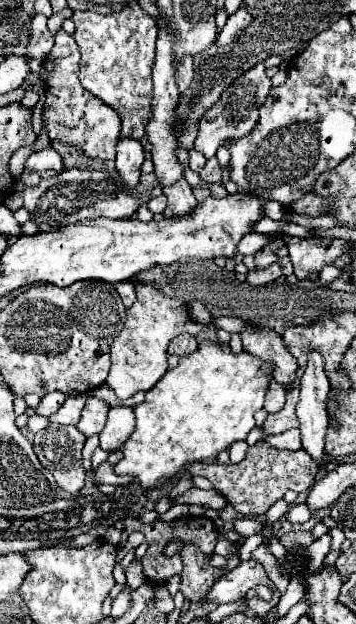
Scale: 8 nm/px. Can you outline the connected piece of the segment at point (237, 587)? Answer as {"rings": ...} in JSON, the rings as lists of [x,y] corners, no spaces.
{"rings":[[[250,559],[250,561],[240,563],[236,569],[228,571],[222,579],[218,579],[218,583],[214,583],[214,587],[210,587],[210,591],[202,599],[202,605],[236,603],[236,601],[244,599],[246,593],[250,589],[254,589],[256,585],[268,585],[270,587],[272,583],[266,577],[262,565],[254,559]]]}

